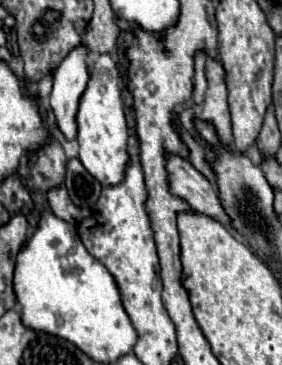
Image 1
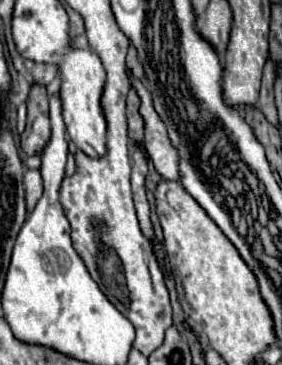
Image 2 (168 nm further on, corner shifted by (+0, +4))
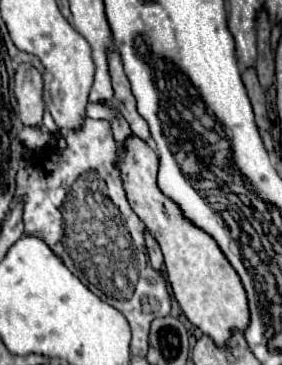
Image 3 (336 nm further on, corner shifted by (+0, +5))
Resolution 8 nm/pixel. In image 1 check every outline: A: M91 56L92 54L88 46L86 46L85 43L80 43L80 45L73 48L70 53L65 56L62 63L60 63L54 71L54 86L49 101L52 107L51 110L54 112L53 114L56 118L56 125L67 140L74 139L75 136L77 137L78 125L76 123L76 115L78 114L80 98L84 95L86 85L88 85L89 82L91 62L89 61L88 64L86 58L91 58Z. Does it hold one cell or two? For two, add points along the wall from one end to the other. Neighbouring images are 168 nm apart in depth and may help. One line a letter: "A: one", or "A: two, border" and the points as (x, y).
A: one

